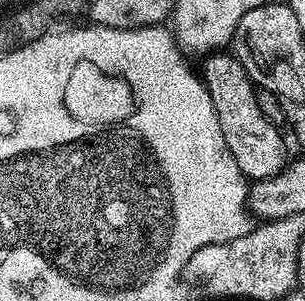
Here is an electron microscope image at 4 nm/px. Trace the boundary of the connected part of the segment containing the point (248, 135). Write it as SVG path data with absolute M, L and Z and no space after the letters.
M209 53L204 56L203 62L205 64L201 67L199 78L209 90L211 105L215 105L215 117L219 117L219 129L223 129L223 137L227 141L227 149L231 149L231 157L235 157L235 165L239 165L246 180L273 178L287 163L285 143L281 140L280 133L277 132L280 131L278 124L267 121L267 117L263 117L263 109L259 109L258 88L243 69L243 65L231 53Z

